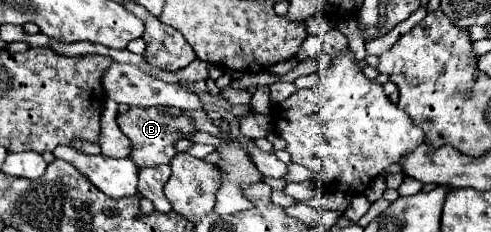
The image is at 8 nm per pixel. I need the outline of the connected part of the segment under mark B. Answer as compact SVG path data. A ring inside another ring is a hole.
M157 106L157 108L135 108L133 116L125 118L123 114L117 118L121 132L131 140L131 160L139 168L155 168L161 164L169 164L171 158L177 154L175 144L191 134L197 132L193 118L179 114L171 116L167 108Z

